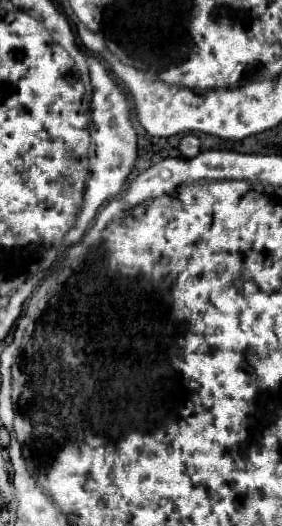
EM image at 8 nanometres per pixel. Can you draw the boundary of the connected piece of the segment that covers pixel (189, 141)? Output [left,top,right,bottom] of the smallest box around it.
[179,135,199,157]

